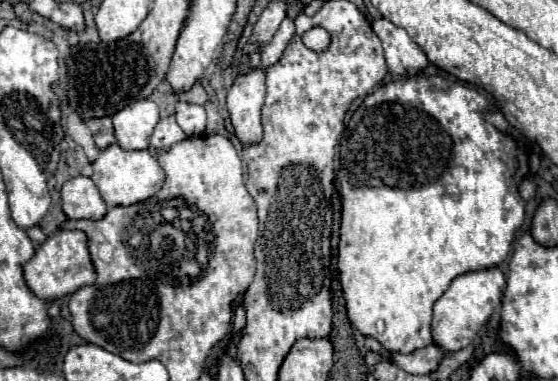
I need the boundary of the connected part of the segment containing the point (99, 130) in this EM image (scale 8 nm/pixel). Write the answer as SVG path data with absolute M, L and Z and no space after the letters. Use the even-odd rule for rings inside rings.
M98 118L98 120L90 120L88 122L88 128L94 136L94 142L100 150L104 150L106 146L114 144L116 142L116 136L114 136L114 128L112 128L112 120L110 118Z

